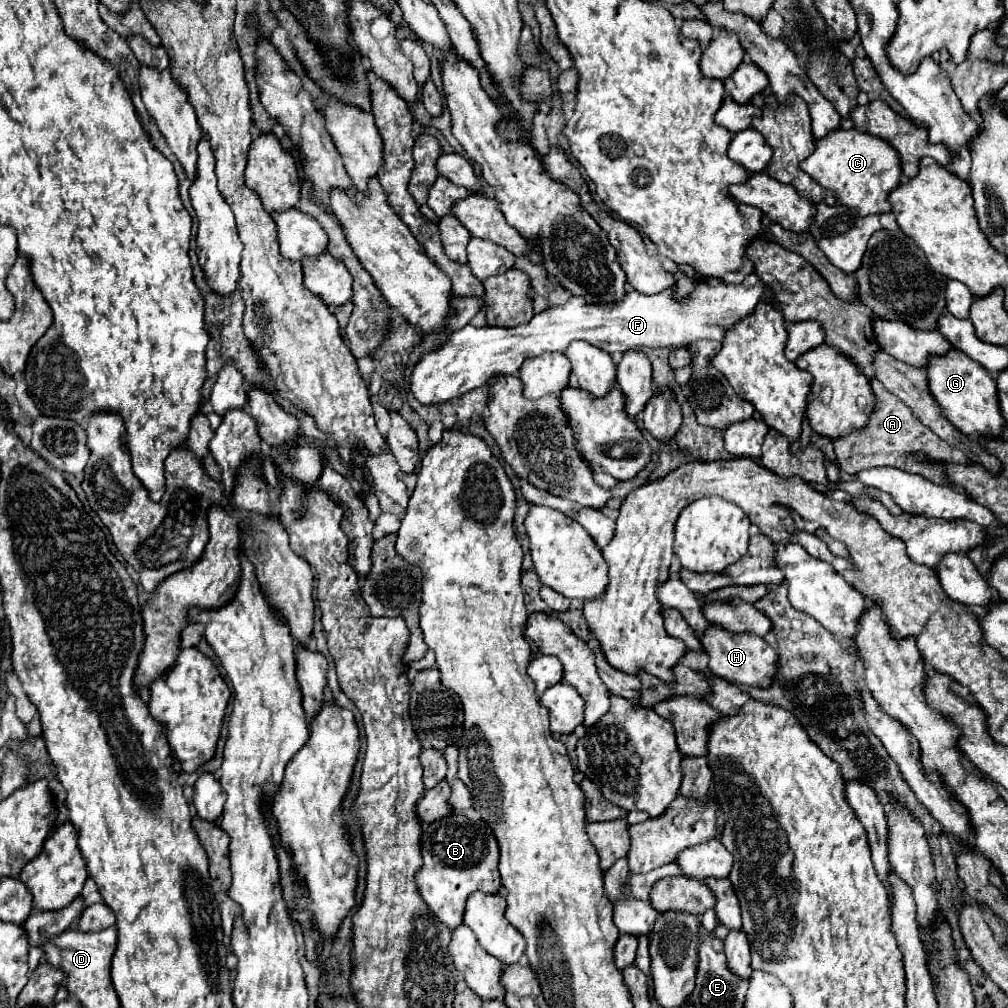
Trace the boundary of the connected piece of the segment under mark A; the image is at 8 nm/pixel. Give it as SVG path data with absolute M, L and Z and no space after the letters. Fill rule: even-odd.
M873 379L871 387L873 387L875 397L877 397L877 403L875 403L877 407L871 413L867 427L863 427L863 431L855 431L847 437L839 437L833 441L835 455L837 455L841 469L849 475L855 475L855 473L859 473L863 469L871 469L871 467L897 467L897 469L903 469L907 473L925 475L935 485L951 485L939 463L967 465L969 459L965 457L965 453L951 447L949 443L943 443L931 429L923 427L923 423L919 423L919 419L915 419L913 411L907 409L907 405L897 395L891 395L883 387L883 383ZM913 453L925 453L929 463L913 459L911 457Z

